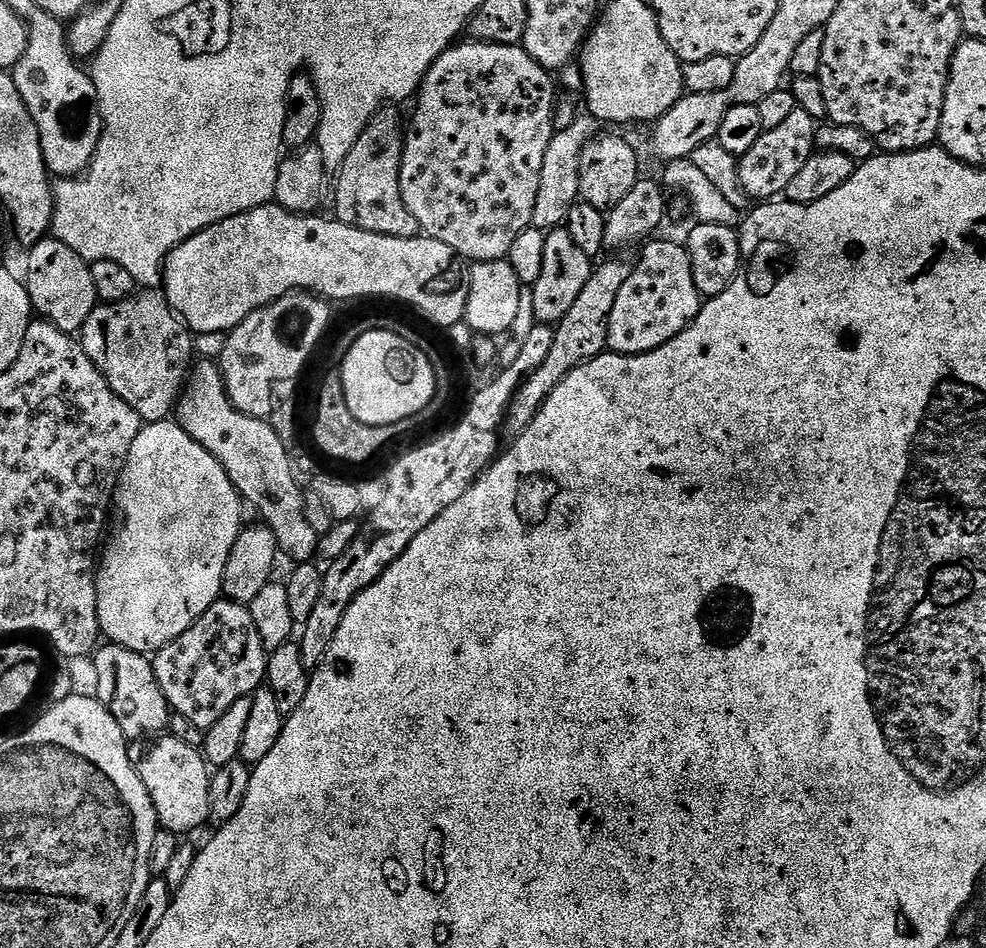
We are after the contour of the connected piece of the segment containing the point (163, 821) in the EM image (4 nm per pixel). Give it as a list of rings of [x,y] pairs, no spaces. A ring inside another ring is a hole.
[[[171,734],[161,735],[156,742],[157,744],[138,760],[138,771],[142,786],[146,786],[146,794],[150,794],[150,802],[154,802],[157,825],[165,832],[177,834],[192,832],[203,824],[207,825],[213,773],[203,751],[194,746],[186,746],[182,738]]]

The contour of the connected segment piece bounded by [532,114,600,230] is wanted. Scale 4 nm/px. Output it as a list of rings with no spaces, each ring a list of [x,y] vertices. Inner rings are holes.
[[[590,114],[576,119],[562,130],[557,129],[546,148],[542,166],[542,179],[538,188],[538,202],[534,202],[533,228],[545,230],[561,227],[567,221],[570,210],[578,203],[580,195],[581,152],[588,141],[599,133],[596,118]]]

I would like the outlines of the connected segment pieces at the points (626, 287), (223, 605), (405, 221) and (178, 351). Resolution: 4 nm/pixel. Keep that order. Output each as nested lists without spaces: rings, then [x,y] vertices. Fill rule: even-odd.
[[[660,238],[649,239],[639,249],[640,261],[629,271],[626,282],[622,282],[614,310],[610,310],[608,348],[623,356],[655,352],[658,346],[682,334],[702,307],[700,291],[694,286],[694,270],[690,266],[687,247],[681,241],[679,244],[676,240],[656,239]]]
[[[227,598],[215,600],[174,642],[155,653],[152,660],[152,669],[158,678],[158,686],[162,686],[162,694],[168,700],[169,709],[182,718],[190,718],[194,726],[207,729],[238,702],[238,698],[251,696],[260,688],[265,687],[268,674],[269,649],[265,648],[262,638],[258,635],[258,626],[254,626],[254,618],[250,614],[248,605],[239,604]]]
[[[385,106],[377,110],[370,118],[370,122],[364,127],[364,133],[358,138],[358,142],[354,142],[354,150],[350,150],[350,154],[346,154],[346,162],[340,164],[339,172],[335,173],[334,184],[336,180],[336,212],[335,219],[341,220],[343,224],[354,226],[358,230],[370,230],[370,234],[382,234],[383,236],[393,236],[394,238],[414,238],[421,235],[418,226],[418,218],[414,218],[414,214],[410,214],[410,210],[406,210],[406,202],[402,202],[402,186],[400,185],[400,167],[402,166],[402,156],[404,154],[404,138],[406,135],[406,120],[400,117],[400,112],[396,106]]]
[[[140,290],[122,302],[100,304],[92,311],[90,318],[86,318],[82,343],[96,369],[106,378],[109,386],[139,414],[141,421],[166,420],[173,415],[176,401],[184,390],[184,381],[194,364],[194,336],[163,291]]]

